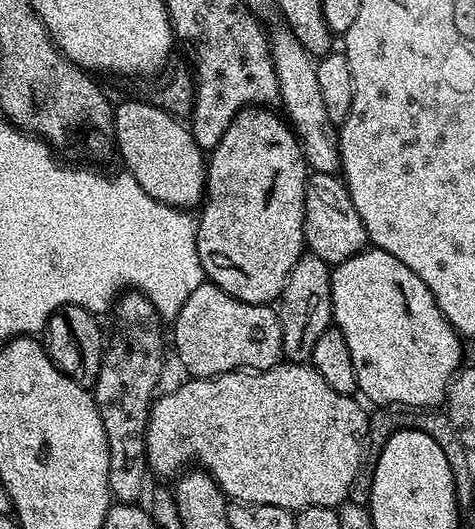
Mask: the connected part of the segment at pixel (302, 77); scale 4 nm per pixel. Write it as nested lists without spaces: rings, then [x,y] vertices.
[[[279,27],[270,36],[269,53],[275,67],[279,83],[278,100],[284,105],[284,114],[291,122],[301,149],[304,151],[306,166],[312,171],[323,174],[336,174],[341,167],[341,153],[336,126],[324,110],[323,95],[320,94],[316,64],[293,32]]]

